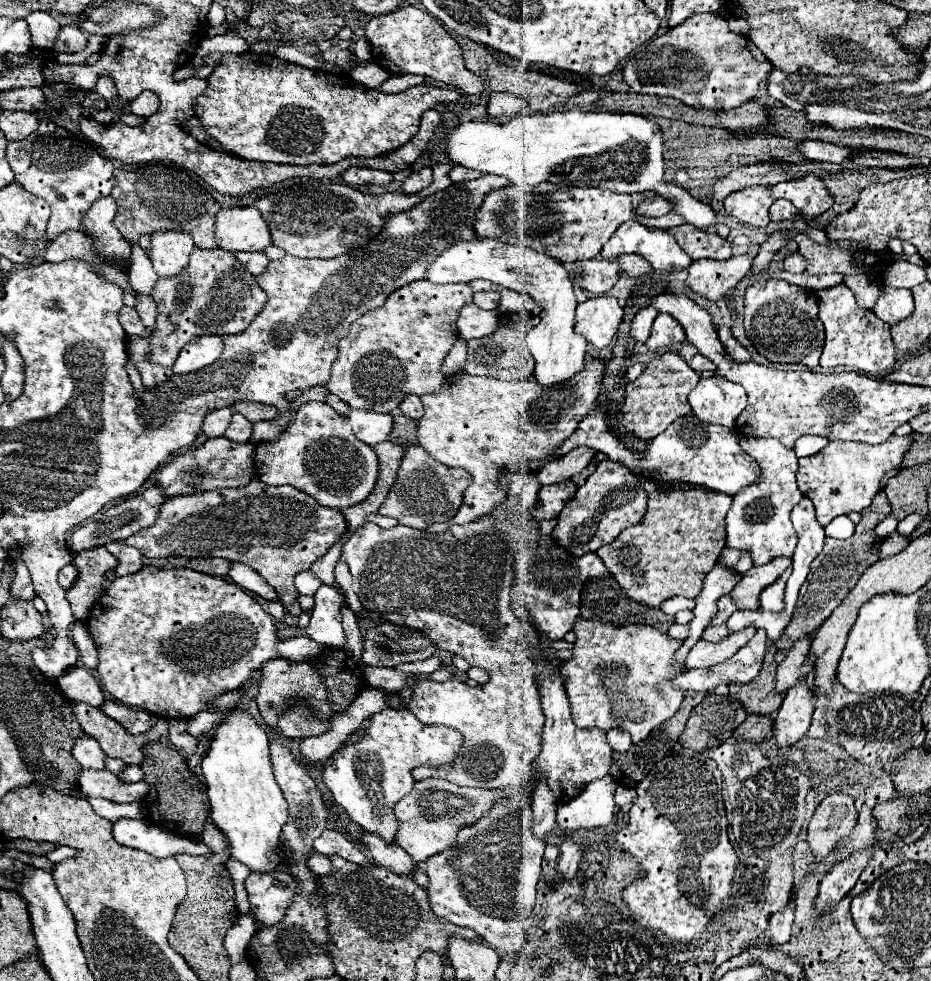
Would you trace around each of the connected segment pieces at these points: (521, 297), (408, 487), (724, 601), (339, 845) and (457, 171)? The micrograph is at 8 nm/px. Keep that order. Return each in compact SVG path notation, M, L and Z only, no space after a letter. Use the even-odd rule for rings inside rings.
M496 288L502 294L500 300L500 310L502 312L530 312L534 316L540 314L540 306L526 294L518 294L514 290L506 290L506 288Z
M406 446L396 482L378 512L384 516L392 516L400 524L410 528L426 528L434 522L448 522L458 512L462 494L468 488L470 480L472 476L464 468L450 468L434 460L424 452L422 446Z
M728 594L722 596L722 598L718 600L718 616L712 620L712 624L716 624L716 622L726 622L734 610L738 610L738 606L734 604L732 596L728 596Z
M324 830L320 837L314 840L314 848L318 852L322 852L324 856L338 855L346 860L355 864L360 864L360 866L370 866L372 862L352 844L348 842L342 834L338 834L336 830ZM324 848L324 850L322 850Z
M452 166L452 170L450 170L450 180L452 180L452 182L466 182L466 180L474 180L476 176L480 176L480 172L470 172L468 168Z

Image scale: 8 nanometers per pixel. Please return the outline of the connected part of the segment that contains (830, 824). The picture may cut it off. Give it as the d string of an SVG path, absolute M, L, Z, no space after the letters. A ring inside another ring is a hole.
M842 792L824 796L818 804L812 820L808 822L808 844L814 856L820 860L828 856L836 844L852 832L858 820L854 798Z

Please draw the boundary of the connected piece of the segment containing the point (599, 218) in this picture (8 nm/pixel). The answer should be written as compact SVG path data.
M510 184L484 198L474 220L474 232L506 244L526 244L560 262L576 262L598 256L616 228L630 218L634 218L630 194L564 184L538 184L526 188Z

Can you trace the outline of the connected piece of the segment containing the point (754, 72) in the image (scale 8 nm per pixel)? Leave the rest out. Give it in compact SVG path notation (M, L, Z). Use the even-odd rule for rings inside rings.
M698 14L638 48L624 64L624 82L638 94L676 98L692 108L730 110L756 96L770 68L772 64L752 40L734 34L724 18Z

